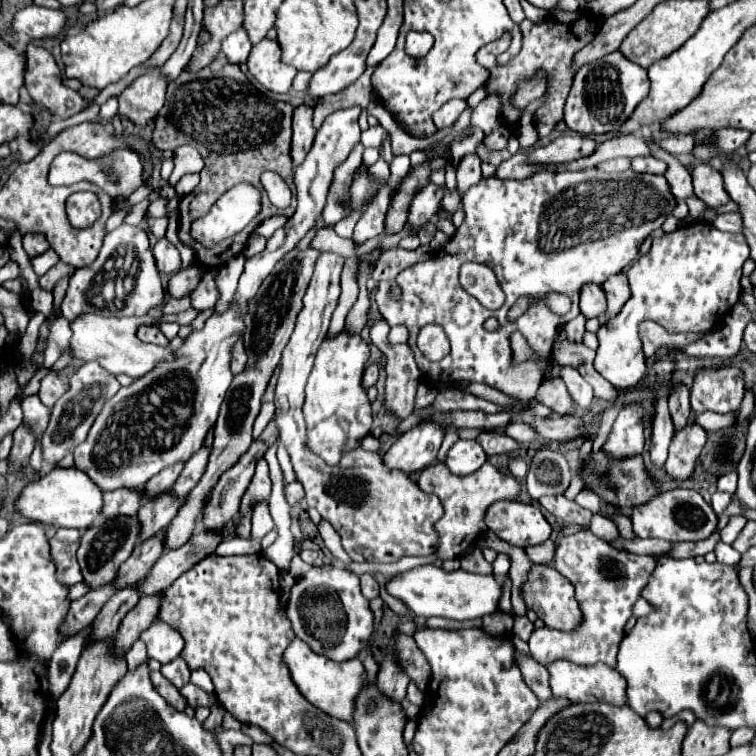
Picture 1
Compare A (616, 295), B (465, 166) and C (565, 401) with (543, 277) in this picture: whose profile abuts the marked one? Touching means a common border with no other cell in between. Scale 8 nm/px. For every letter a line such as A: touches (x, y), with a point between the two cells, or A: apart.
A: touches (611, 275)
B: touches (470, 186)
C: touches (538, 390)

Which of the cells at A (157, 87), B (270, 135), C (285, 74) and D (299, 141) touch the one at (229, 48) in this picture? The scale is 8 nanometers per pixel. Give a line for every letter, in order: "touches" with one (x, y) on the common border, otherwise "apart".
A: apart
B: touches (228, 58)
C: touches (249, 53)
D: apart

